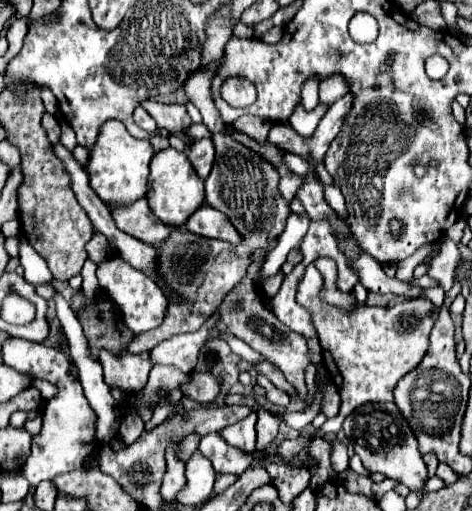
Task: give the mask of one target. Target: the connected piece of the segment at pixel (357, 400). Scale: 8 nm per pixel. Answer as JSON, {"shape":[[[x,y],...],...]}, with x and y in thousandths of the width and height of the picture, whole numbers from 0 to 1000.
{"shape":[[[663,517],[646,530],[642,550],[633,554],[629,593],[659,609],[663,636],[676,652],[676,671],[684,683],[689,718],[714,753],[722,773],[722,804],[710,820],[689,824],[684,847],[714,847],[744,804],[765,796],[769,789],[820,789],[833,785],[837,750],[875,726],[905,679],[909,652],[930,616],[930,601],[922,601],[909,585],[883,581],[862,585],[854,593],[837,593],[833,601],[773,601],[761,597],[752,609],[718,609],[676,585],[684,562],[684,544]]]}

